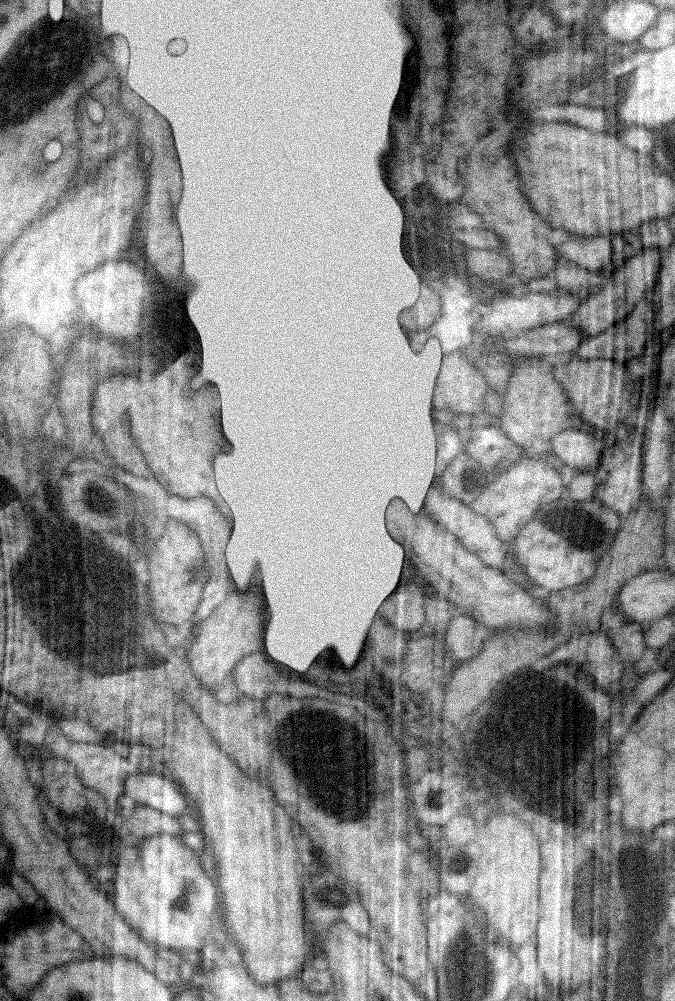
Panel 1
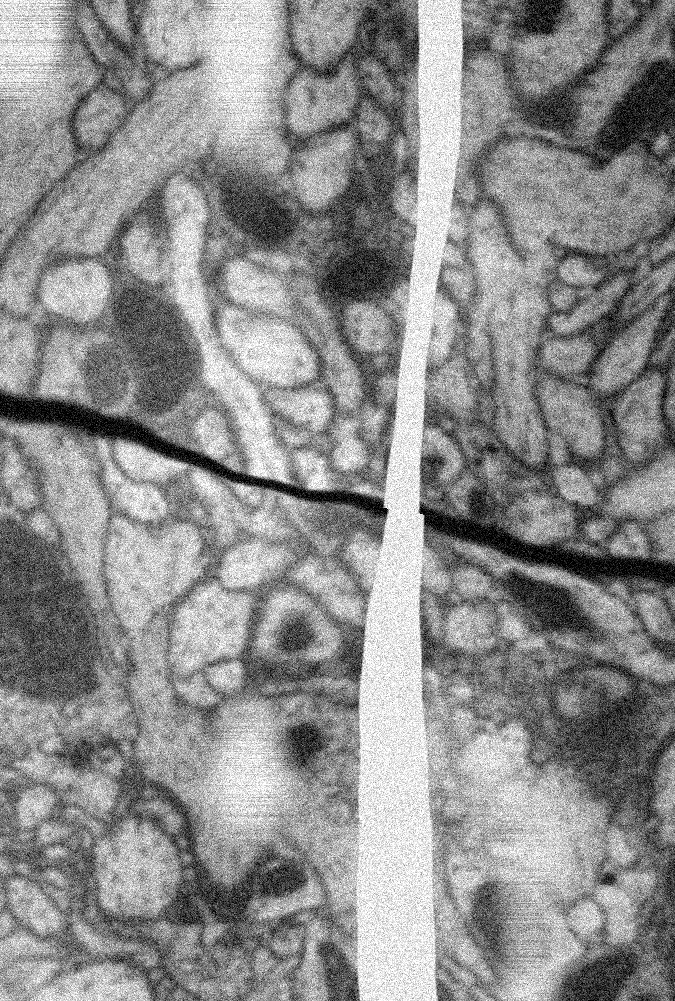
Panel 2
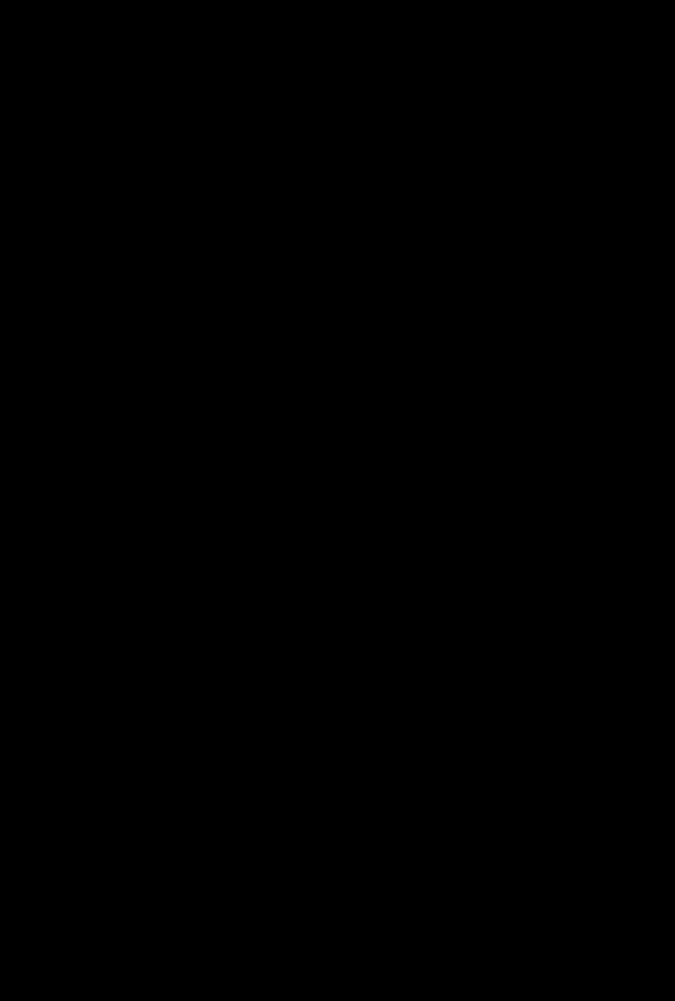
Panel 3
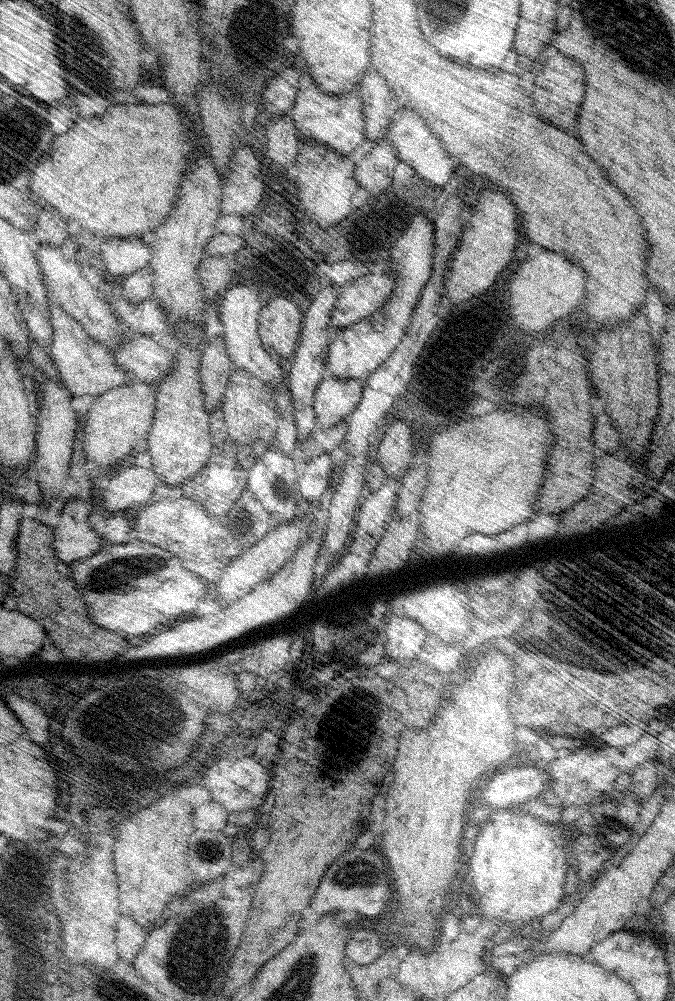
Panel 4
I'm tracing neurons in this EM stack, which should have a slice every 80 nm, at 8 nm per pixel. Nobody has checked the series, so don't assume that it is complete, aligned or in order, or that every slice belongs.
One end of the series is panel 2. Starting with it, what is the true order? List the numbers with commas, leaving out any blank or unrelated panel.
2, 4, 1

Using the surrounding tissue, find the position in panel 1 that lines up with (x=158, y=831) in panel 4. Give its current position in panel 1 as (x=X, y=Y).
(x=509, y=834)

